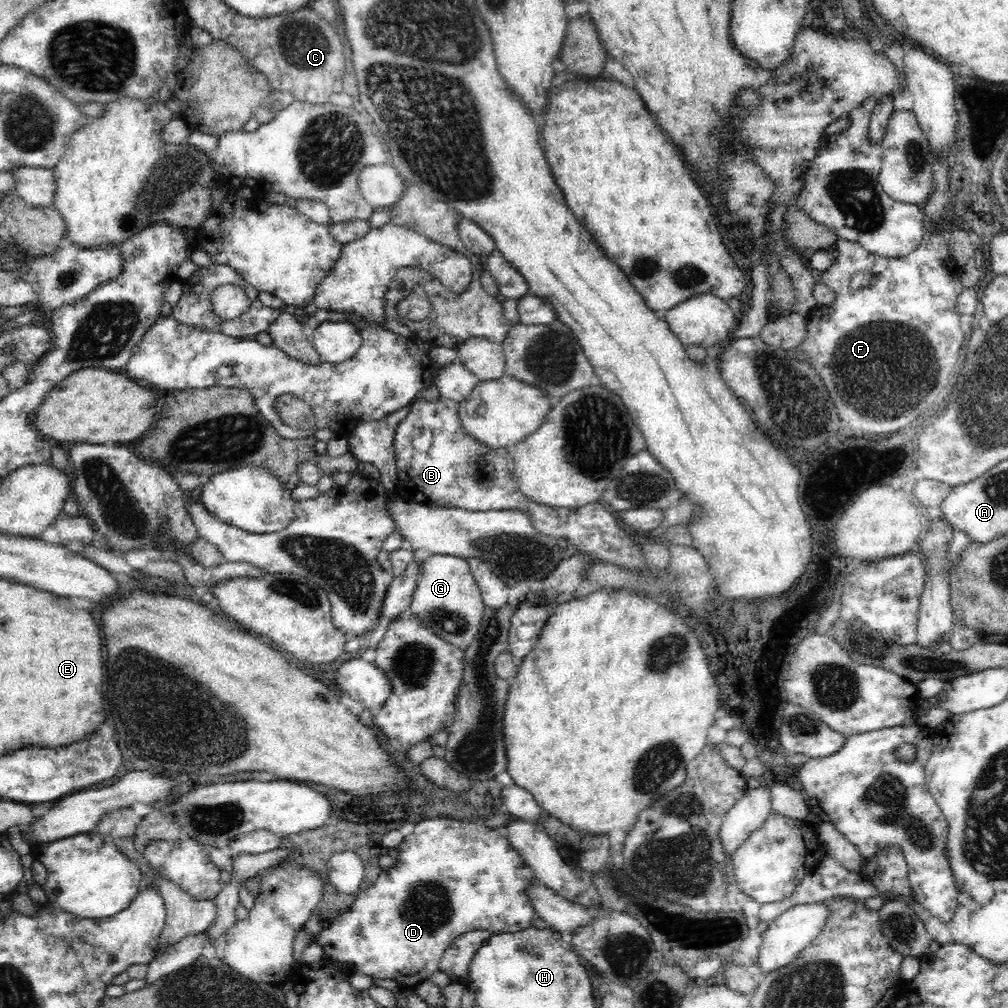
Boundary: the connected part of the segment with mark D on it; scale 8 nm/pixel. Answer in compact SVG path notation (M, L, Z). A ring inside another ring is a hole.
M425 819L416 823L414 833L405 836L397 850L396 863L389 870L380 872L376 883L365 892L350 888L357 900L313 938L333 962L344 963L349 968L357 966L362 974L392 979L397 988L414 991L439 969L444 951L461 934L476 929L500 934L533 925L536 914L526 897L526 890L536 878L512 843L493 828L474 821Z

